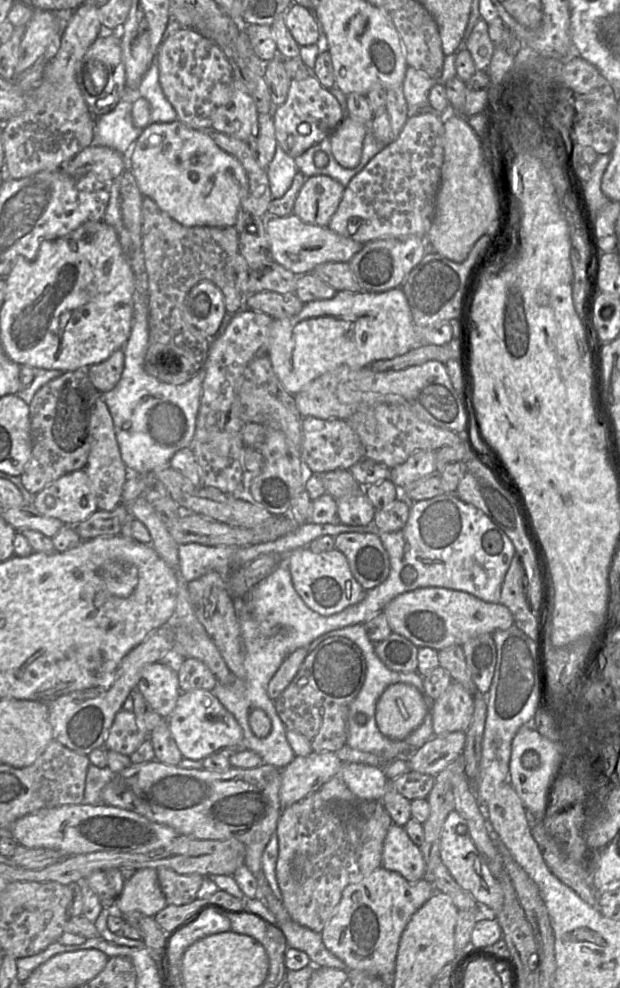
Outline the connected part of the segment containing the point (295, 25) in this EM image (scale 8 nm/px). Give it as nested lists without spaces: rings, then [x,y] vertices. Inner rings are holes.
[[[291,3],[284,12],[287,28],[299,46],[316,44],[321,35],[315,13],[297,3]]]

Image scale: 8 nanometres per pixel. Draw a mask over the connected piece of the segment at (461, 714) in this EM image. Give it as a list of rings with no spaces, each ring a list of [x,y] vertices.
[[[453,681],[431,706],[434,735],[467,731],[474,712],[474,697],[458,682]]]

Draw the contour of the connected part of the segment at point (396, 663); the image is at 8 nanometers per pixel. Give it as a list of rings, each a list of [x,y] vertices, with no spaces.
[[[393,632],[384,641],[374,643],[377,657],[388,669],[396,672],[417,670],[418,648],[404,636]]]

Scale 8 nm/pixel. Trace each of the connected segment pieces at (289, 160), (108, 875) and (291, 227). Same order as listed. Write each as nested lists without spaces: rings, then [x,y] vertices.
[[[277,143],[275,155],[266,169],[273,199],[281,198],[290,188],[298,169],[295,158]]]
[[[108,869],[93,872],[84,881],[97,894],[103,908],[114,908],[126,880],[120,869]]]
[[[291,213],[284,217],[271,216],[266,220],[272,261],[300,276],[326,262],[349,262],[364,244],[341,236],[327,227],[307,224]]]

